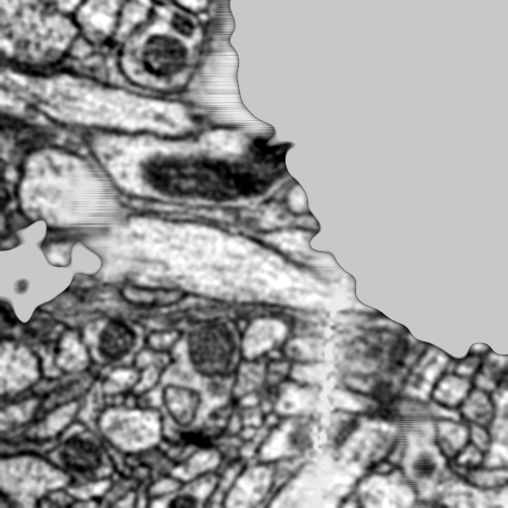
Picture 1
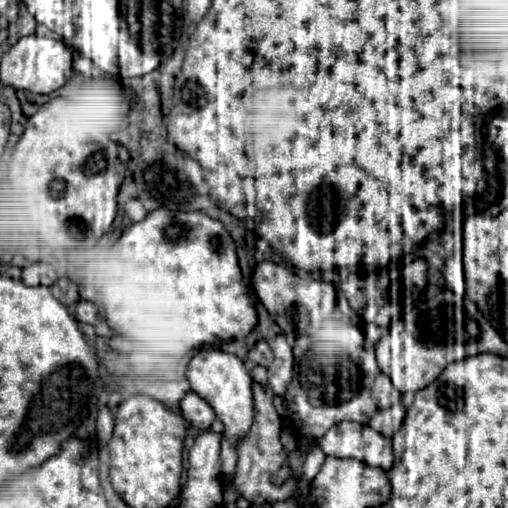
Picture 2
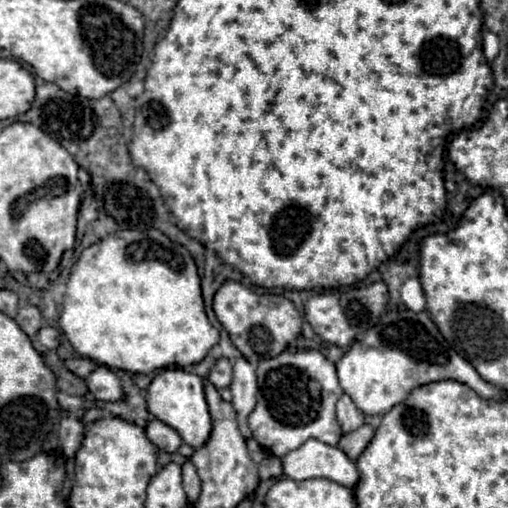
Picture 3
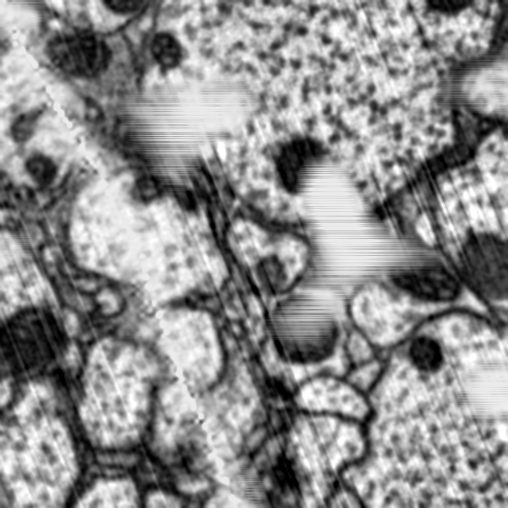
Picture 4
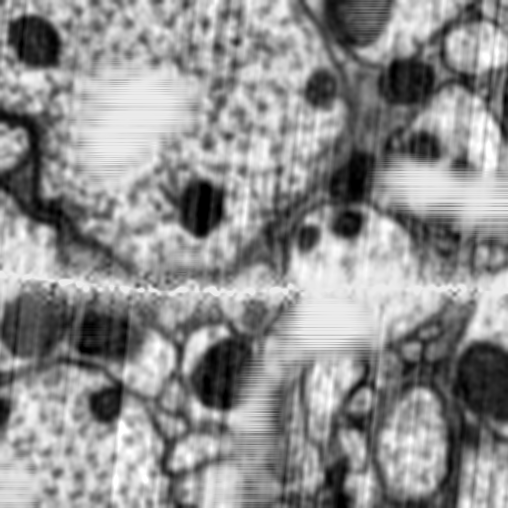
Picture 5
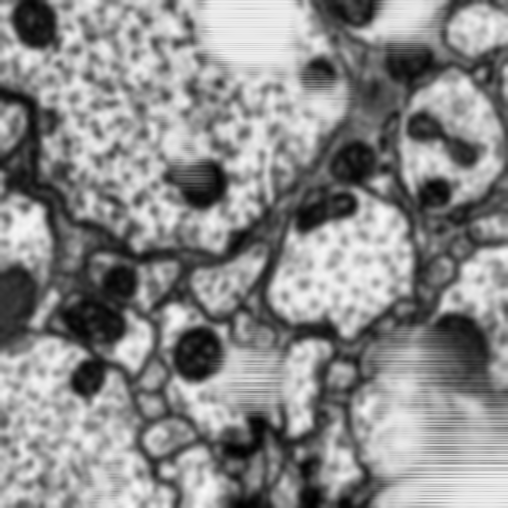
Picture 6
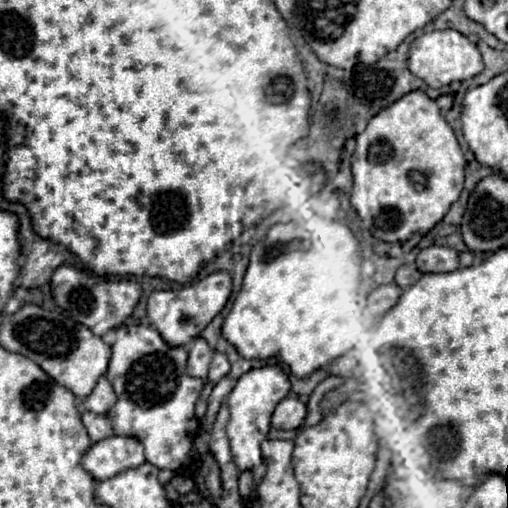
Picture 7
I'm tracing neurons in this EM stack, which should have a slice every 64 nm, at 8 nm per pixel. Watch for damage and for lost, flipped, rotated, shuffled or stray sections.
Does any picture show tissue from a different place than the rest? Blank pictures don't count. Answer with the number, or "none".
1

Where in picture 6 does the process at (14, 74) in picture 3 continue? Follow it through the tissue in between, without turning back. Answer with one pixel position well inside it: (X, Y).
(478, 28)

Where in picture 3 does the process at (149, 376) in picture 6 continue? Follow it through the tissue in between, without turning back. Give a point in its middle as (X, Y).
(350, 418)

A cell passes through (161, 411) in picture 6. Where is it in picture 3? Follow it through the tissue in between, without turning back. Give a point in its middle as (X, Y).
(352, 444)

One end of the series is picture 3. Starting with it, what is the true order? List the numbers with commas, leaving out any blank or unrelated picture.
3, 4, 2, 5, 7, 6

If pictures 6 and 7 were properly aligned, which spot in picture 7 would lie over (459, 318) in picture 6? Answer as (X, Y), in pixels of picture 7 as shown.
(399, 348)

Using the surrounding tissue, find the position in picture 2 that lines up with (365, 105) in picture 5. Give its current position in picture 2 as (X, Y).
(150, 117)

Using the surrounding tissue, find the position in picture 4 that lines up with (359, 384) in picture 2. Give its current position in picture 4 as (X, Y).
(332, 341)

